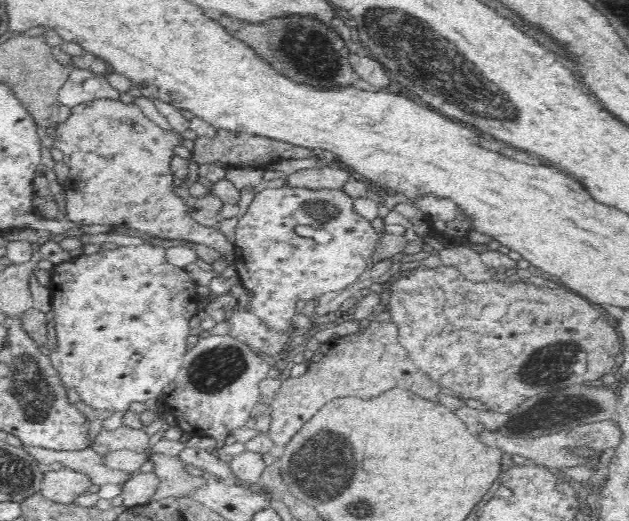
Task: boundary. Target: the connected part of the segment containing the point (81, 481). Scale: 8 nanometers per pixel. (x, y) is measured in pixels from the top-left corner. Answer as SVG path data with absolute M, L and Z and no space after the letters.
M66 466L54 471L45 467L39 493L44 494L48 499L53 499L54 502L68 503L72 495L86 492L91 484L86 471L82 473L82 471L74 471Z

